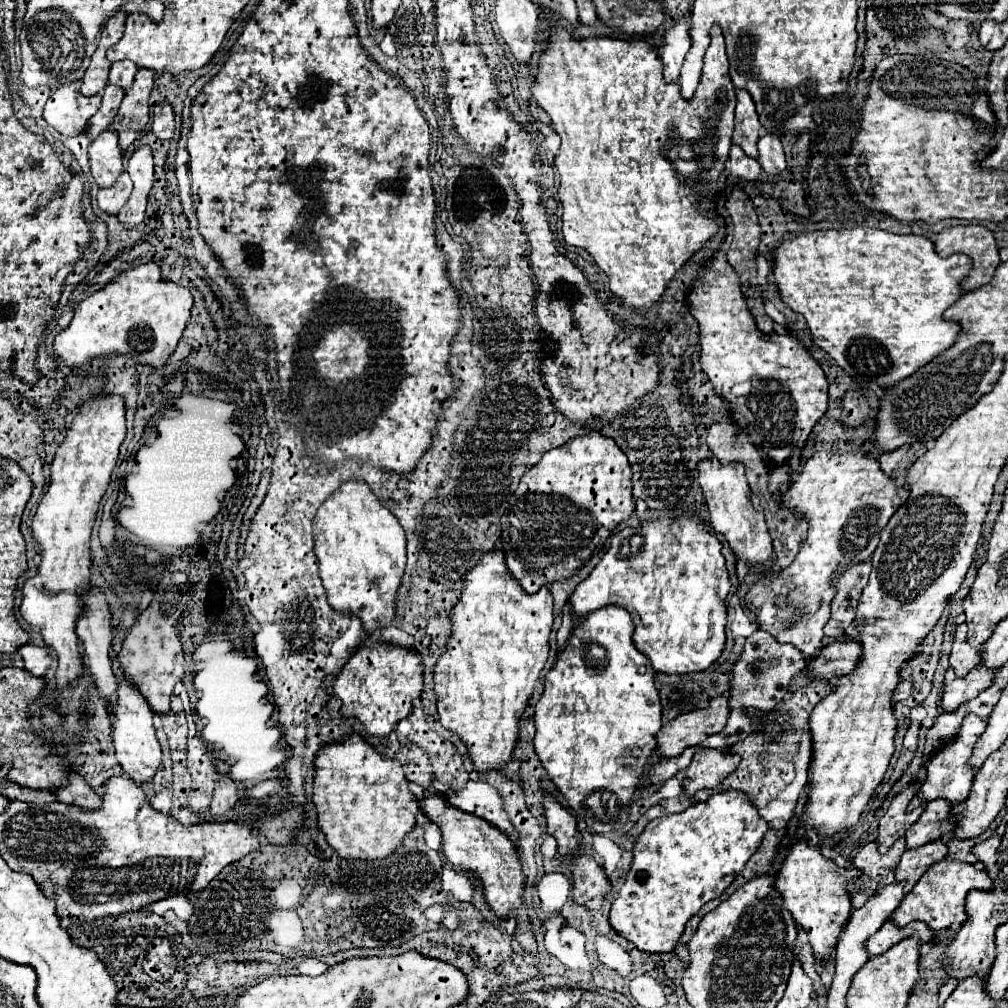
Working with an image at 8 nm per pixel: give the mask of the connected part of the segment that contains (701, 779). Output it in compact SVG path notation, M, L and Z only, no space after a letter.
M698 749L692 763L676 773L676 779L682 783L688 795L694 795L696 791L718 787L738 763L740 755L732 753L730 749Z

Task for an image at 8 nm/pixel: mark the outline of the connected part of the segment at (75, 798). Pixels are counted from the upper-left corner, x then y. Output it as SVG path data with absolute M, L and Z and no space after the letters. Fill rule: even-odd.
M70 773L68 779L70 779L68 787L56 791L58 801L68 803L68 805L78 805L78 807L84 807L84 809L98 809L98 807L102 807L100 793L94 791L78 773Z

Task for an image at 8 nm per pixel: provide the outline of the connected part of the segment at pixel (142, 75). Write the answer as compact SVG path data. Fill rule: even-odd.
M138 69L134 83L126 91L118 115L110 125L110 129L118 131L122 149L128 149L148 123L148 97L154 85L154 75L156 73L152 69Z

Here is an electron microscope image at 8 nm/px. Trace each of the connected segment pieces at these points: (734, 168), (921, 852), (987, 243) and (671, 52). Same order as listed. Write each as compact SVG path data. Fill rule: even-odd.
M732 145L730 153L728 153L728 161L726 161L726 169L734 175L734 177L742 177L748 181L756 181L762 167L756 159L748 157L738 145Z
M938 839L932 843L926 843L918 849L908 849L904 851L898 867L896 867L896 881L906 881L908 885L904 887L906 893L910 893L912 885L930 869L930 865L942 861L948 853L948 845Z
M982 225L948 227L942 233L938 233L934 245L941 257L964 253L972 259L972 269L962 279L964 293L986 285L994 277L996 267L1000 265L998 245L994 241L994 235Z
M682 17L676 21L674 27L664 31L664 45L662 45L662 65L664 65L664 79L668 83L678 81L682 61L690 49L690 35L688 35L690 19Z

